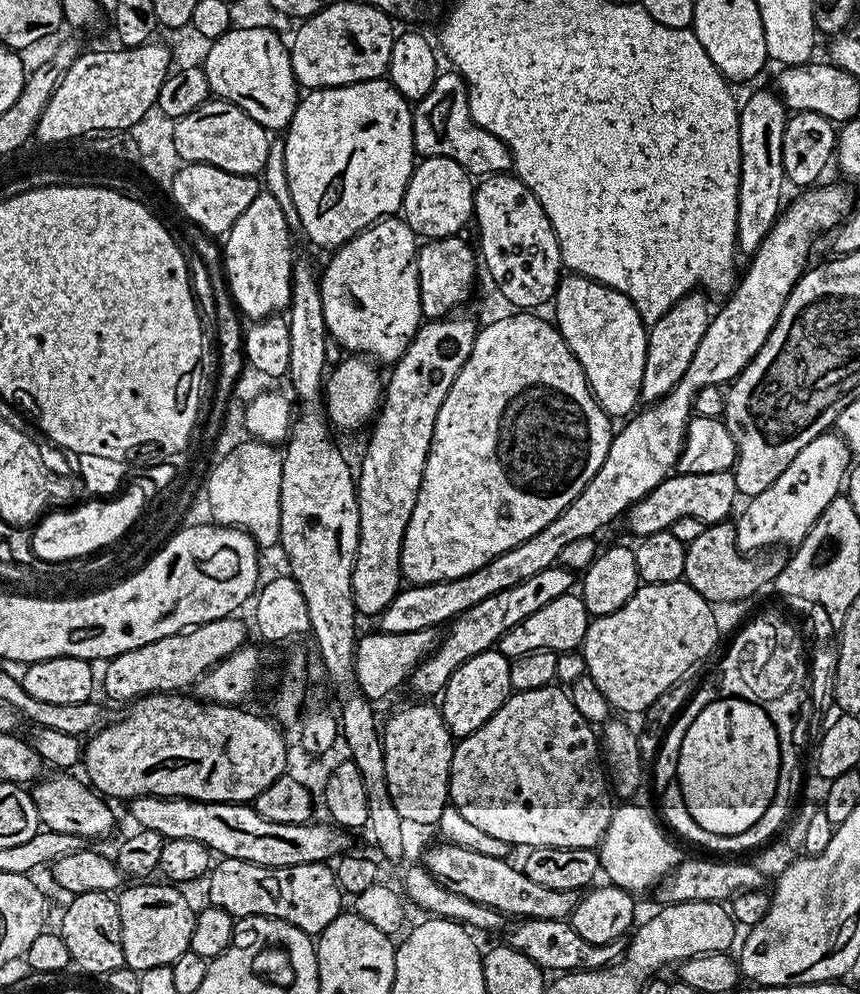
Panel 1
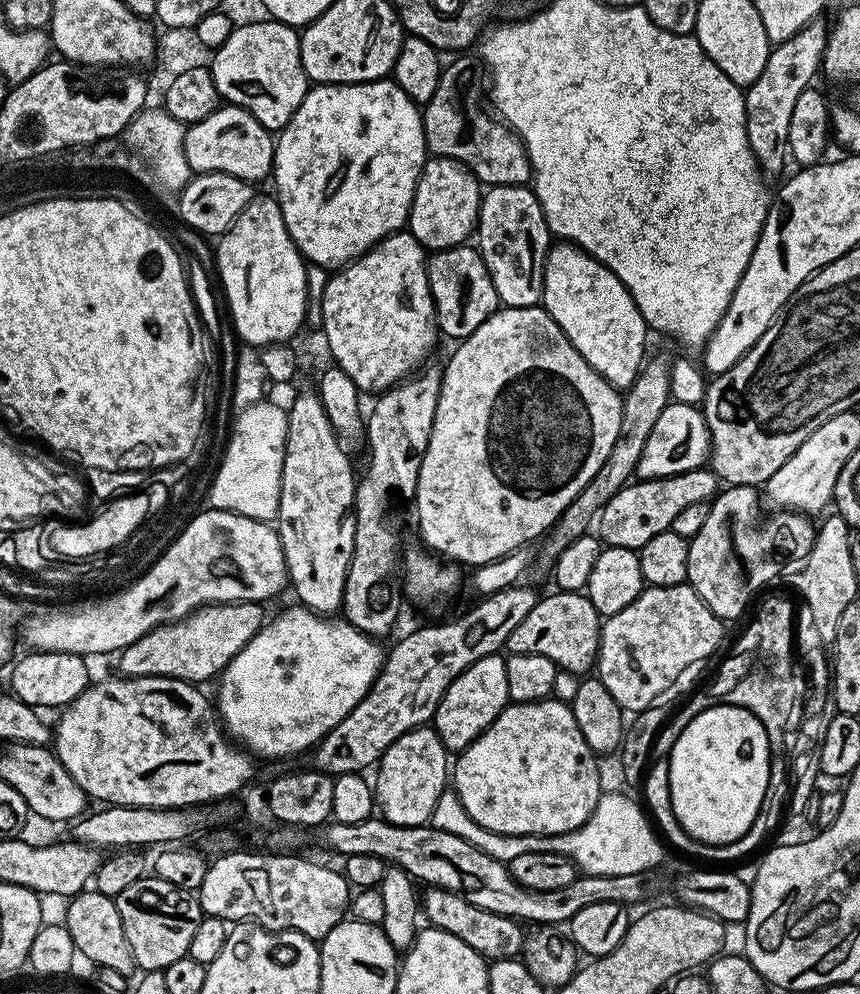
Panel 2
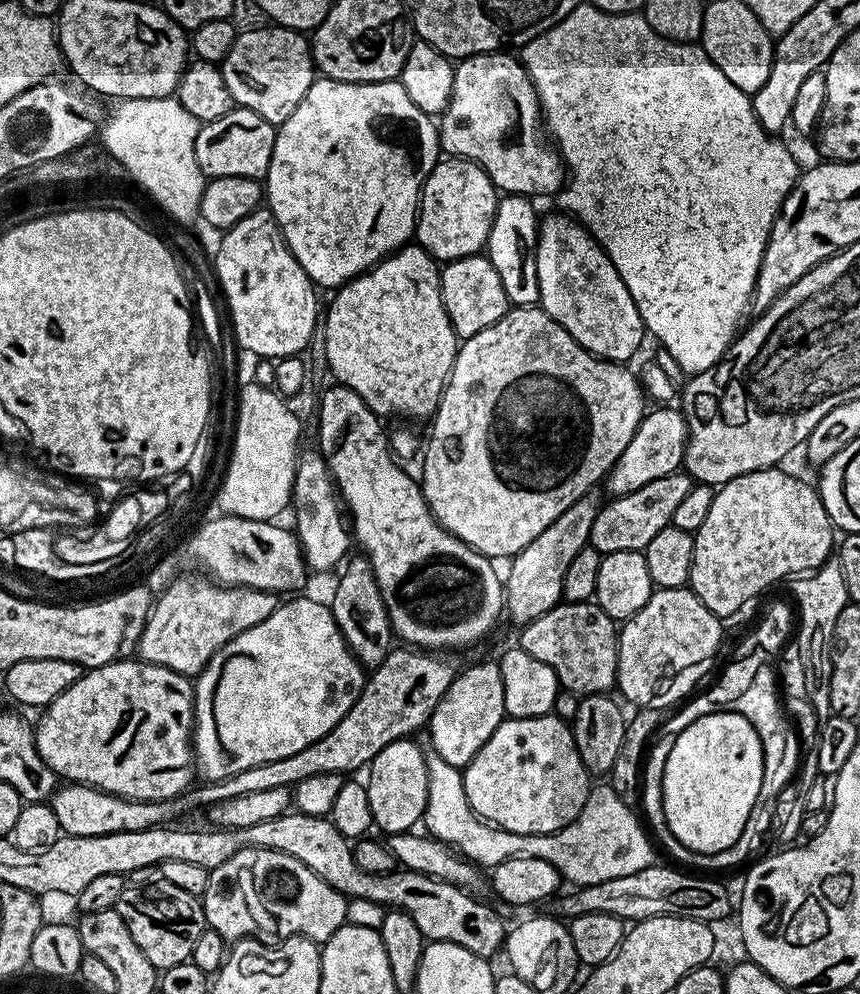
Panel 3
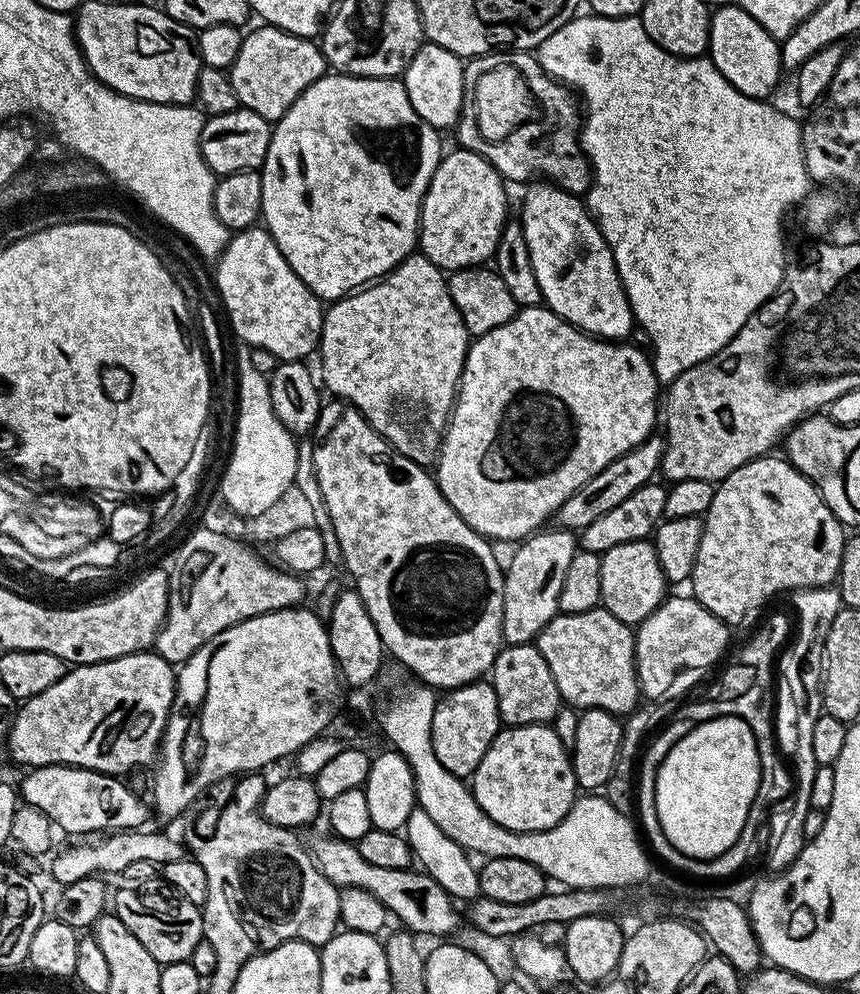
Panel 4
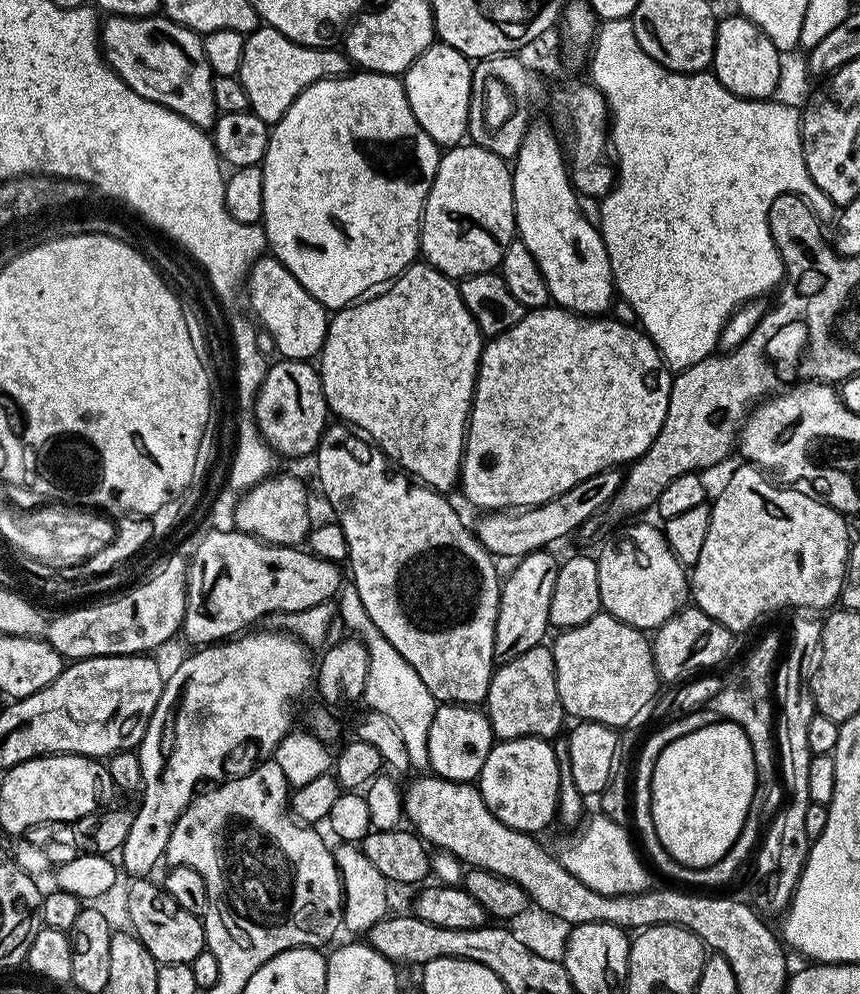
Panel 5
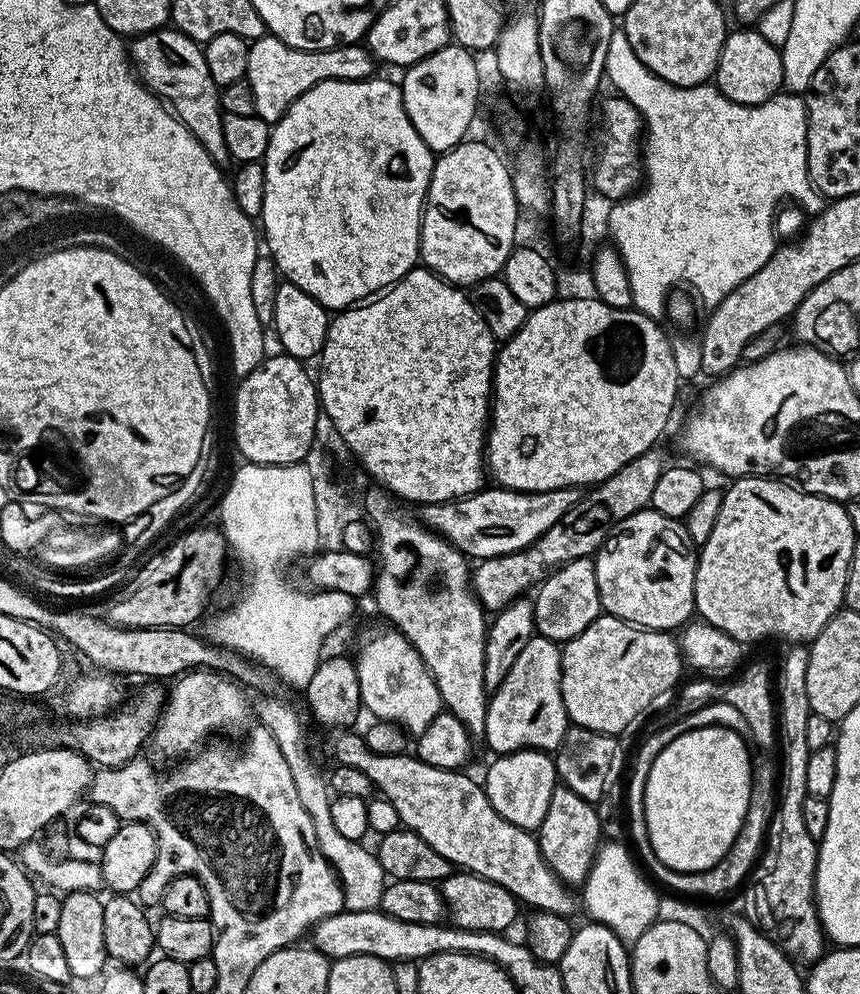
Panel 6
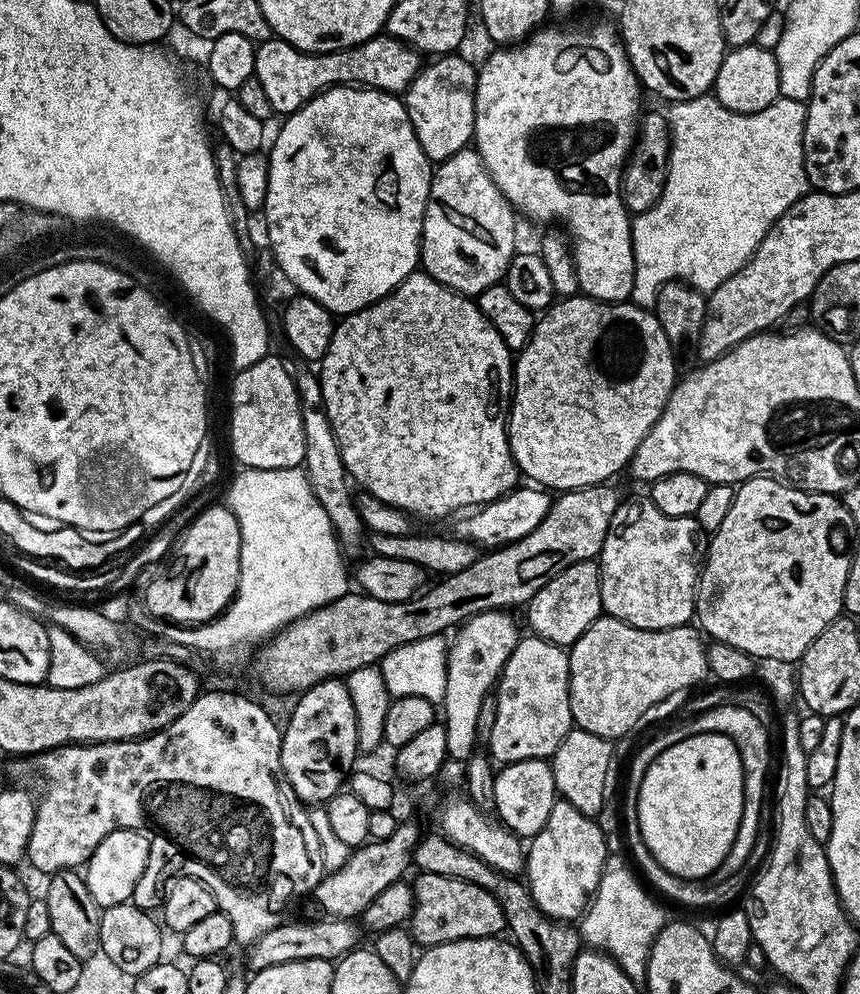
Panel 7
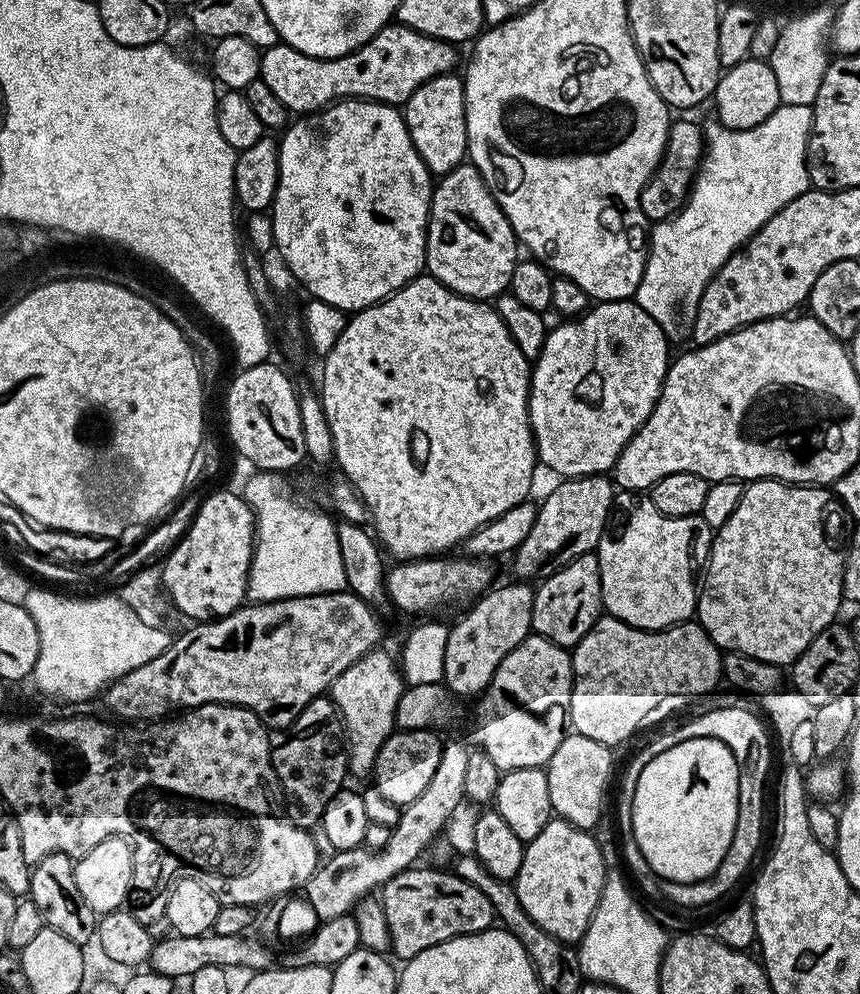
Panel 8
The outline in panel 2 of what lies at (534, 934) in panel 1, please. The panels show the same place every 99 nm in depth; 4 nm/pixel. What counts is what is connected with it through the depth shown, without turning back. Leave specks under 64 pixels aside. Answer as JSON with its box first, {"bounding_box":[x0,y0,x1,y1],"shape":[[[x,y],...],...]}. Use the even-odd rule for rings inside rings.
{"bounding_box":[422,887,526,961],"shape":[[[429,887],[425,892],[428,893],[425,896],[423,893],[422,896],[422,912],[426,920],[428,916],[427,923],[431,927],[454,934],[454,938],[462,938],[462,942],[466,942],[466,946],[484,957],[485,961],[515,960],[523,953],[526,932],[520,929],[523,928],[521,921],[494,914],[490,910],[482,910],[474,906],[474,902],[466,902],[466,898],[445,888]]]}

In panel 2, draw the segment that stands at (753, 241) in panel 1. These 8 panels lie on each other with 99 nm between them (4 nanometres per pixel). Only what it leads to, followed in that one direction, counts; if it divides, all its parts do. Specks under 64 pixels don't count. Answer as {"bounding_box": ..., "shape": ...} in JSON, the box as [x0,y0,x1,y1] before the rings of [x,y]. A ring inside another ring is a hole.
{"bounding_box":[744,19,828,177],"shape":[[[823,19],[812,20],[794,38],[784,40],[775,45],[768,53],[768,61],[758,74],[754,83],[747,85],[744,92],[744,109],[746,110],[746,136],[750,142],[750,148],[754,158],[760,163],[761,172],[769,177],[776,176],[784,168],[784,163],[789,163],[788,139],[790,138],[790,117],[794,114],[794,105],[798,102],[798,94],[806,90],[813,83],[812,80],[821,71],[824,63],[824,51],[828,45],[828,28],[823,24]]]}

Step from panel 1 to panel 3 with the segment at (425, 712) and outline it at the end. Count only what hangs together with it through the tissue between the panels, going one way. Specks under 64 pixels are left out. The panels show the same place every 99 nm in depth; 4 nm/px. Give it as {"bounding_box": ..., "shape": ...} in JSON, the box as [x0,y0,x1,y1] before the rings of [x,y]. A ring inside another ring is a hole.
{"bounding_box":[366,738,428,834],"shape":[[[405,738],[390,742],[390,746],[383,748],[366,768],[372,822],[377,829],[380,827],[384,834],[413,831],[424,818],[428,771],[424,748],[416,745],[414,741],[415,739]]]}

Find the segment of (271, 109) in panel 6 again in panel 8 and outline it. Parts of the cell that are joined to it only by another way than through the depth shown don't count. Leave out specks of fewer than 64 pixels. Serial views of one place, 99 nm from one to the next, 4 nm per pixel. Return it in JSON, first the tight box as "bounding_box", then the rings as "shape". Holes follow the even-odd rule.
{"bounding_box":[260,23,457,114],"shape":[[[389,23],[373,40],[360,48],[355,48],[350,54],[338,58],[314,58],[294,50],[290,45],[277,42],[272,48],[263,49],[260,58],[260,79],[270,86],[270,94],[286,106],[292,114],[311,114],[327,108],[342,100],[379,100],[381,104],[393,106],[403,105],[410,99],[414,90],[418,90],[427,80],[436,76],[447,76],[456,64],[457,49],[445,40],[430,38],[418,30],[408,28],[402,23]]]}

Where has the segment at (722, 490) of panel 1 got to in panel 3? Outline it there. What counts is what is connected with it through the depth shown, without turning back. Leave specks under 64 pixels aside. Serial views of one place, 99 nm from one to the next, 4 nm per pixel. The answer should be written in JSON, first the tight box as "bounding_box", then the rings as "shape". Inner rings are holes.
{"bounding_box":[590,470,693,554],"shape":[[[681,470],[666,474],[666,478],[654,478],[654,482],[646,482],[646,486],[630,494],[609,499],[601,507],[593,526],[590,527],[591,547],[597,548],[601,554],[643,552],[653,540],[654,534],[658,534],[658,530],[671,525],[675,508],[682,502],[682,498],[686,498],[686,494],[690,494],[693,483],[692,477]]]}

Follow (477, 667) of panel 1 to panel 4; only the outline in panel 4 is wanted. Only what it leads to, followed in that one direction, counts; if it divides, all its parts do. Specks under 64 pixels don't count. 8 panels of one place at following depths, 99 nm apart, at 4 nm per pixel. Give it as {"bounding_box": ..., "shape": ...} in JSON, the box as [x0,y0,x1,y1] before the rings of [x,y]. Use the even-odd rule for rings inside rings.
{"bounding_box":[432,682,501,778],"shape":[[[477,682],[445,691],[437,699],[434,710],[434,722],[432,723],[434,754],[438,754],[438,762],[442,762],[442,766],[446,766],[450,774],[461,778],[471,777],[478,762],[482,762],[482,754],[490,750],[501,728],[498,698],[491,683]]]}

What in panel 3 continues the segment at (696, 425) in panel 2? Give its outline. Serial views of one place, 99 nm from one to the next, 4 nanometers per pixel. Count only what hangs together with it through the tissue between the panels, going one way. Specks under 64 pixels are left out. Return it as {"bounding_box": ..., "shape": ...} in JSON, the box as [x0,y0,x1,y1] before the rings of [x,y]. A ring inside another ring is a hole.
{"bounding_box":[606,406,688,497],"shape":[[[656,406],[653,412],[645,411],[634,438],[630,438],[630,446],[622,450],[606,477],[609,497],[625,496],[646,486],[646,482],[654,482],[654,478],[666,478],[666,474],[681,471],[688,445],[688,422],[679,407],[672,407],[676,406]]]}

